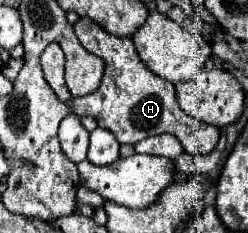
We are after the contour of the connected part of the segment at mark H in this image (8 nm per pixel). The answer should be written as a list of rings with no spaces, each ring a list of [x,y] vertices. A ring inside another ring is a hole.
[[[80,17],[74,25],[76,35],[82,43],[82,47],[94,55],[98,55],[104,65],[104,77],[100,87],[86,95],[86,97],[78,97],[72,99],[70,91],[64,83],[64,63],[62,63],[62,47],[58,43],[50,43],[40,61],[42,61],[42,71],[44,71],[44,79],[48,81],[48,85],[54,89],[56,97],[60,101],[72,101],[72,109],[76,115],[84,117],[84,115],[92,115],[98,121],[98,127],[112,131],[112,135],[118,139],[118,143],[130,143],[136,145],[138,141],[150,137],[150,135],[160,135],[160,133],[170,133],[174,137],[178,137],[178,141],[184,145],[184,151],[188,151],[190,155],[208,155],[220,137],[218,127],[202,123],[198,119],[194,119],[192,115],[186,115],[176,101],[176,91],[174,85],[168,83],[166,79],[154,75],[146,65],[142,65],[134,43],[130,37],[116,37],[110,35],[108,31],[104,31],[100,25],[96,25],[94,21]]]

